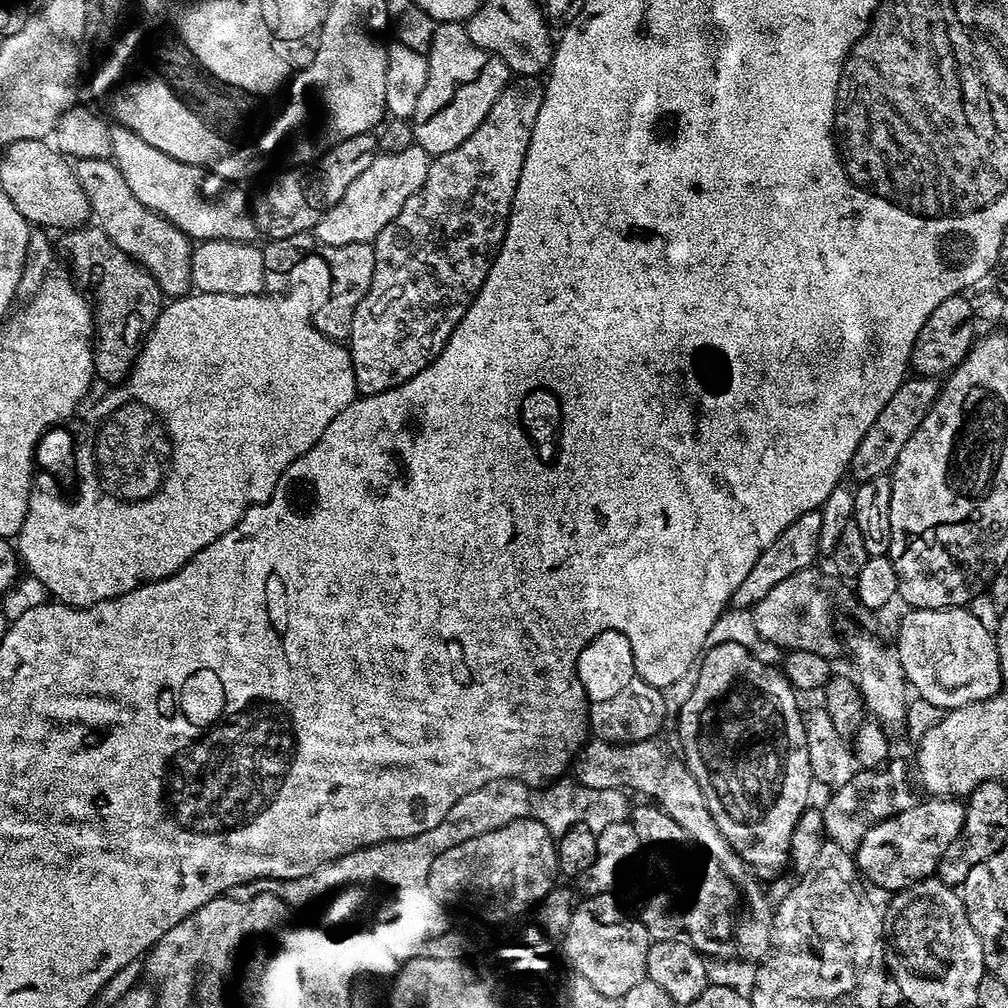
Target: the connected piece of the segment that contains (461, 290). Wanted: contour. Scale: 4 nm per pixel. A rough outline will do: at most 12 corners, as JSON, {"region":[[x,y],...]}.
{"region":[[513,79],[376,235],[356,390],[414,378],[508,229],[544,84]]}

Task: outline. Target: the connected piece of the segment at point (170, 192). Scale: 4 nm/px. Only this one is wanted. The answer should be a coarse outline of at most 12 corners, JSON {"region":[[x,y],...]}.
{"region":[[112,128],[130,194],[193,241],[255,241],[239,183]]}

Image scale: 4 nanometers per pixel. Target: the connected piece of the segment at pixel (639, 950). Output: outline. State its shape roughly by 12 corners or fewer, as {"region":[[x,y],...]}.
{"region":[[619,895],[584,896],[562,937],[575,975],[621,1001],[649,938]]}

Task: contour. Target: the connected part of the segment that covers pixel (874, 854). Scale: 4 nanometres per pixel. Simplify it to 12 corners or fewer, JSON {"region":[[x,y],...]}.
{"region":[[921,799],[880,821],[854,851],[873,889],[936,876],[964,804]]}

